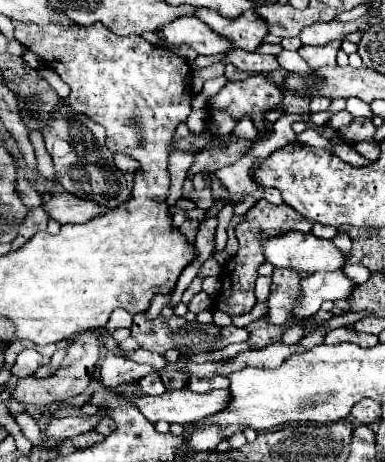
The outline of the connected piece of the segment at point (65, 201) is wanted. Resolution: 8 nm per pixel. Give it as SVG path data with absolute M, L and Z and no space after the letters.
M62 186L54 188L52 200L44 204L50 218L54 218L60 224L82 224L92 220L94 216L102 216L112 208L102 208L100 204L94 204L94 200L80 200L74 194L68 194L62 190Z

